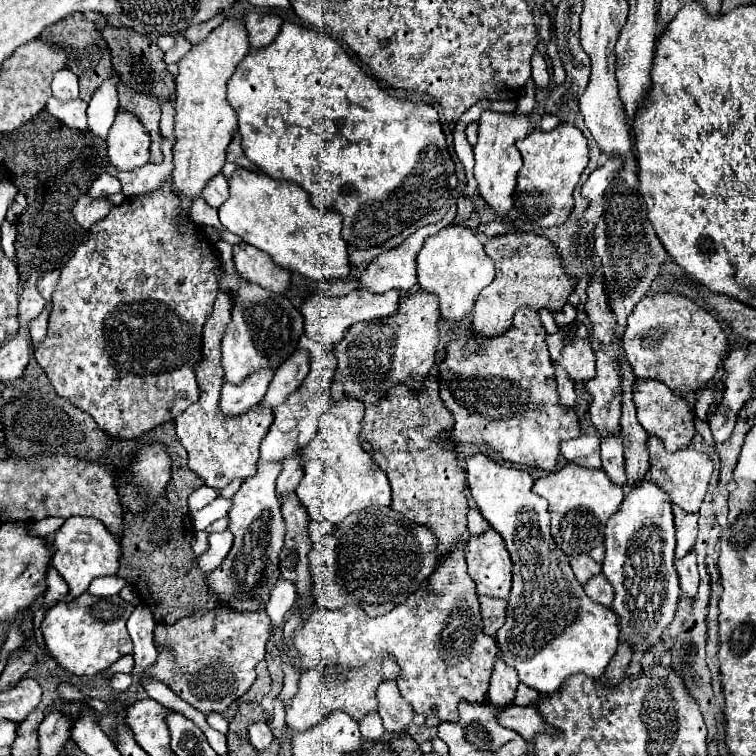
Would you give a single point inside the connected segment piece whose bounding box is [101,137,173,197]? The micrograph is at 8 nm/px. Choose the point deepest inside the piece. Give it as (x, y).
(149, 177)

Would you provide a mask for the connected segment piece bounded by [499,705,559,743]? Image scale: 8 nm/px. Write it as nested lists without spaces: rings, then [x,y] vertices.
[[[511,705],[509,709],[505,709],[499,715],[499,723],[509,729],[519,731],[521,737],[527,739],[529,743],[539,733],[559,733],[559,731],[555,731],[555,727],[551,727],[547,721],[543,721],[543,715],[539,713],[539,709],[535,705],[527,705],[527,707]]]

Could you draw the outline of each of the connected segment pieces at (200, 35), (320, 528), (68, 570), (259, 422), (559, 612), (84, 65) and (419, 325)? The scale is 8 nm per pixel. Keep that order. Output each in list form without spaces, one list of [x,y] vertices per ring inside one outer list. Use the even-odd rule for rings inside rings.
[[[219,11],[219,15],[215,15],[211,21],[201,23],[201,25],[195,25],[195,27],[189,27],[187,31],[183,31],[183,35],[185,35],[191,43],[199,43],[199,41],[203,41],[215,27],[219,27],[223,19],[225,19],[225,15],[223,15],[223,11]]]
[[[311,521],[309,529],[311,529],[311,541],[319,541],[323,535],[327,535],[327,533],[333,531],[333,525],[327,523],[327,521],[319,521],[319,523]]]
[[[69,517],[61,525],[61,529],[55,531],[53,539],[55,539],[53,541],[55,555],[51,559],[53,567],[51,565],[47,567],[47,593],[45,593],[43,605],[63,599],[67,591],[71,599],[75,599],[87,591],[89,583],[95,577],[115,575],[119,569],[119,555],[121,555],[119,539],[115,539],[115,535],[111,535],[111,531],[107,531],[107,527],[103,527],[103,523],[99,523],[95,517]],[[55,569],[61,573],[61,577]]]
[[[219,289],[215,307],[211,317],[207,319],[203,327],[203,361],[195,367],[199,385],[203,389],[197,403],[187,407],[177,419],[175,419],[175,431],[187,449],[189,455],[189,467],[213,489],[221,491],[227,487],[233,479],[249,479],[257,473],[257,459],[259,459],[259,445],[263,437],[267,435],[271,423],[273,423],[273,411],[251,407],[241,417],[225,417],[219,415],[217,403],[219,403],[219,391],[223,383],[223,369],[221,369],[221,339],[223,331],[227,329],[227,323],[231,319],[231,307],[233,307],[233,291],[231,289]]]
[[[483,453],[467,457],[465,471],[471,497],[503,537],[513,561],[507,621],[497,631],[499,655],[517,671],[521,683],[543,695],[559,691],[563,681],[577,673],[599,679],[619,645],[617,617],[611,609],[593,603],[577,583],[567,555],[551,537],[547,501],[531,491],[533,477],[527,471],[503,467]]]
[[[73,13],[67,19],[61,19],[59,23],[55,23],[55,27],[49,27],[47,31],[43,31],[43,35],[39,35],[39,39],[47,45],[63,45],[69,47],[69,61],[67,67],[79,77],[79,87],[81,87],[81,99],[89,101],[93,91],[111,75],[113,65],[111,65],[111,51],[105,43],[105,39],[97,33],[95,25],[91,21],[87,21],[81,13]]]
[[[415,291],[413,295],[401,297],[399,309],[395,315],[385,317],[385,319],[375,319],[375,321],[361,321],[355,323],[347,329],[345,337],[341,343],[333,347],[333,353],[337,357],[337,369],[335,369],[335,383],[343,385],[345,397],[347,399],[359,399],[365,407],[379,405],[391,387],[405,385],[409,389],[421,389],[427,375],[435,367],[435,353],[437,353],[437,343],[439,343],[439,303],[437,295],[425,293],[425,291]]]

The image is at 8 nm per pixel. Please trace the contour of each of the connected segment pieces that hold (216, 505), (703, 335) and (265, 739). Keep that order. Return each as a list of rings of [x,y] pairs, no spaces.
[[[217,497],[213,503],[209,503],[207,507],[199,509],[193,513],[193,525],[197,531],[205,529],[207,525],[211,525],[213,521],[221,519],[227,515],[227,511],[231,509],[231,499],[223,499],[223,497]]]
[[[659,293],[641,299],[627,319],[627,331],[621,339],[627,363],[635,377],[657,379],[675,395],[699,391],[715,377],[729,353],[729,339],[719,321],[695,301],[679,293]]]
[[[259,721],[255,725],[251,725],[249,729],[249,735],[251,735],[251,743],[257,751],[269,751],[271,749],[271,743],[273,743],[273,733],[269,729],[267,723]]]

